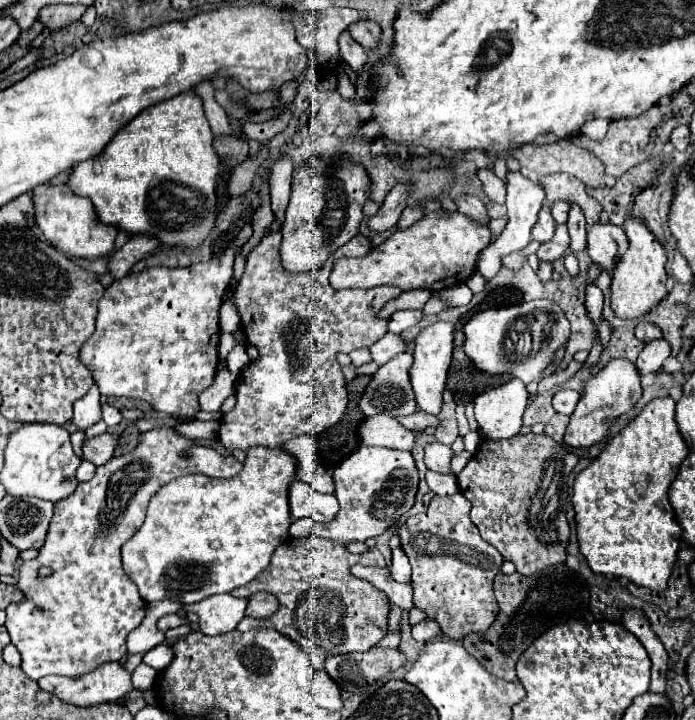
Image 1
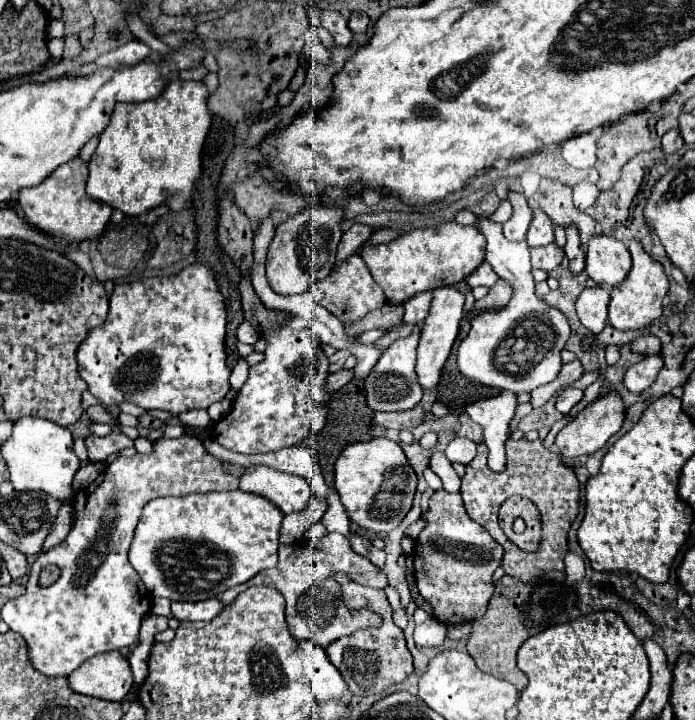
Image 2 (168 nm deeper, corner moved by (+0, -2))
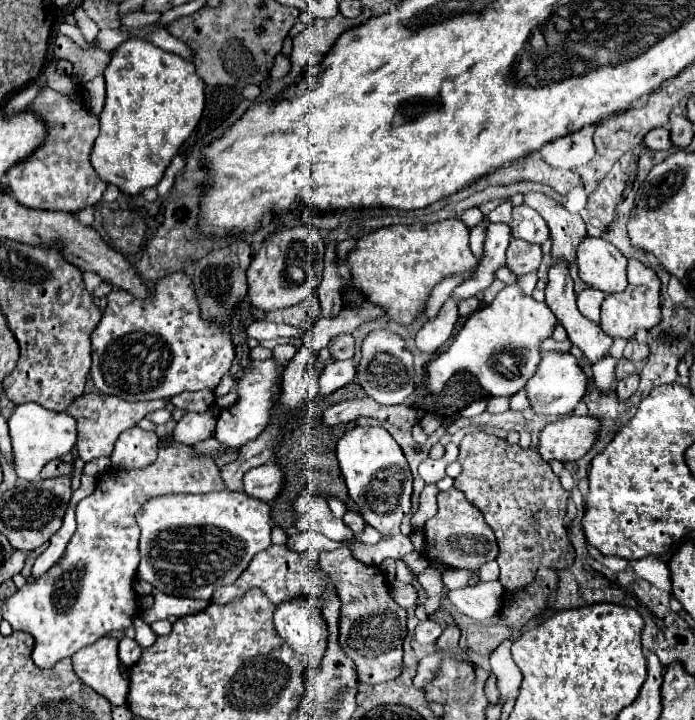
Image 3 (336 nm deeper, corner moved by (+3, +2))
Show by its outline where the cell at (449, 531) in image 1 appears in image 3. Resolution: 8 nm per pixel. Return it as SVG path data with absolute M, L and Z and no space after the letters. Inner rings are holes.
M456 488L438 494L438 512L426 522L426 550L422 552L428 560L438 560L450 568L470 568L476 570L484 562L496 560L498 544L494 532L486 524L484 516L476 506L472 506L464 494Z

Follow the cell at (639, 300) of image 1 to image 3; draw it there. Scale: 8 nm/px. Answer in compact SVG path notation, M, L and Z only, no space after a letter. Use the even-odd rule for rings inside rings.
M638 260L628 262L628 288L618 294L606 296L602 302L602 318L600 318L600 328L620 340L628 340L636 334L636 330L650 330L660 322L660 280L658 276L646 268Z

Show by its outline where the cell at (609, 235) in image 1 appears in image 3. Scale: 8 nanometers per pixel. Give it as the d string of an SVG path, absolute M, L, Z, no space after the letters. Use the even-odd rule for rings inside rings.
M584 238L578 246L578 272L580 278L596 290L606 294L622 292L628 286L626 264L628 260L620 254L616 246L604 242L602 238Z

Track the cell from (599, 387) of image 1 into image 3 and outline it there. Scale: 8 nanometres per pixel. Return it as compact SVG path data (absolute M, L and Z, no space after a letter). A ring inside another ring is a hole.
M570 414L558 422L548 424L540 434L538 452L542 460L570 462L582 458L598 438L600 422L592 416Z

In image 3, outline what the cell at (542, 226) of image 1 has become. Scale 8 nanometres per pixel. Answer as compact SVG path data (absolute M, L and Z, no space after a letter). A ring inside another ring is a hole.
M520 204L512 208L512 222L508 224L512 230L514 238L532 242L532 244L542 244L544 240L548 240L548 226L544 222L544 218L540 218L540 214L536 214L536 210Z

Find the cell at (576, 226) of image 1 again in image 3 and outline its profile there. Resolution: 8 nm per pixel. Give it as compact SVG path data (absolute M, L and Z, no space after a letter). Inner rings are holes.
M564 262L554 264L554 266L550 268L550 272L548 272L546 304L548 304L548 308L552 310L552 314L558 318L558 322L566 328L568 338L570 338L576 346L580 346L580 348L582 348L582 352L586 354L586 358L588 358L592 364L594 364L594 362L598 362L600 358L610 356L610 348L612 348L612 342L614 342L614 340L612 340L608 334L604 334L604 332L600 330L600 326L598 326L598 324L590 322L588 318L584 318L584 316L580 314L580 310L578 310L578 306L576 306L574 282L572 282L572 278L570 278L570 274L568 274L568 266L566 266Z

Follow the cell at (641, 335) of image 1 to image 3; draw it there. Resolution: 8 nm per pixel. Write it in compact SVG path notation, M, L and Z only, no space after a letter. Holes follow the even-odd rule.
M634 338L628 340L628 344L624 348L624 358L632 360L632 362L642 362L644 358L648 358L648 354L650 354L650 348L646 344L636 342Z

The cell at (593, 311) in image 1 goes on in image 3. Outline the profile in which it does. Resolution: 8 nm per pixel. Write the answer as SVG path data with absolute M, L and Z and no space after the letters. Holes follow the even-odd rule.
M588 288L588 290L584 290L584 292L578 294L578 308L580 308L580 312L588 320L600 322L600 304L602 304L604 298L606 298L604 292L594 290L594 288Z

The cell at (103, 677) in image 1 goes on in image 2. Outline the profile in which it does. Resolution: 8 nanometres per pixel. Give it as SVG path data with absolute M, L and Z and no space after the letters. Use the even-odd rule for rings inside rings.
M121 652L95 654L69 674L69 688L83 696L121 702L135 686L133 672Z

